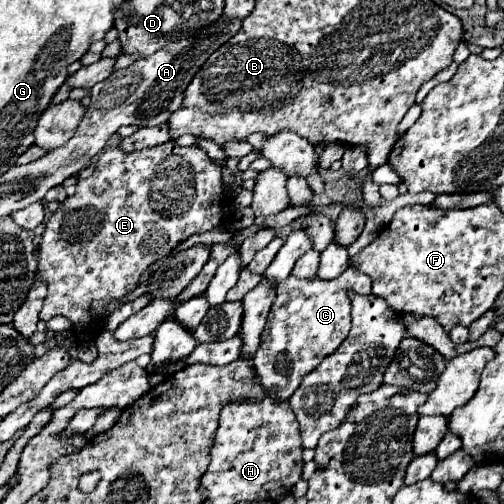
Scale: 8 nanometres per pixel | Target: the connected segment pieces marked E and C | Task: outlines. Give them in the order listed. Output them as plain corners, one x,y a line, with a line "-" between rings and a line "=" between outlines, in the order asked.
174,140
170,142
164,142
156,148
148,148
148,150
142,150
142,152
132,152
132,154
126,154
122,152
120,148
112,148
112,150
106,150
104,154
100,154
100,158
96,160
96,168
92,172
92,176
88,176
86,180
80,180
76,184
76,192
74,196
66,198
62,202
62,208
64,208
64,214
62,214
62,224
58,230
46,230
44,236
42,236
42,242
38,246
38,280
46,282
48,286
48,296
44,300
44,308
40,312
40,320
48,322
50,318
54,316
66,316
70,322
72,322
72,330
76,334
76,340
78,342
90,342
94,340
102,328
90,328
90,326
98,326
102,324
102,318
104,318
104,312
106,308
112,304
112,302
120,302
126,294
130,294
136,286
138,286
138,280
142,276
142,270
148,268
150,264
154,264
158,258
164,258
172,252
172,248
180,242
184,242
186,238
190,238
192,234
202,234
202,232
208,232
212,228
218,228
226,218
230,218
230,208
232,208
232,200
230,196
226,194
224,190
224,184
222,184
222,166
212,162
208,158
208,154
202,150
202,148
188,148
188,146
178,146
=
346,268
344,274
328,282
318,278
298,280
292,274
280,282
276,302
272,304
260,338
260,348
254,356
256,372
262,380
262,386
270,394
280,394
282,402
288,400
300,386
302,378
312,372
312,368
316,368
324,356
330,356
342,344
352,324
350,292
360,296
370,294
372,280
368,280
368,276
356,268

